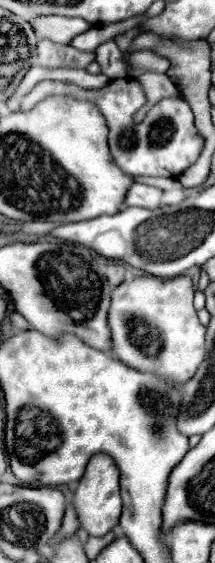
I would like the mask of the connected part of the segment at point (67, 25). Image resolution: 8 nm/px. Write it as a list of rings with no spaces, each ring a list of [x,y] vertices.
[[[36,17],[32,21],[32,27],[44,39],[52,39],[56,43],[70,43],[72,37],[88,31],[92,23],[84,19],[68,19],[68,17]]]

